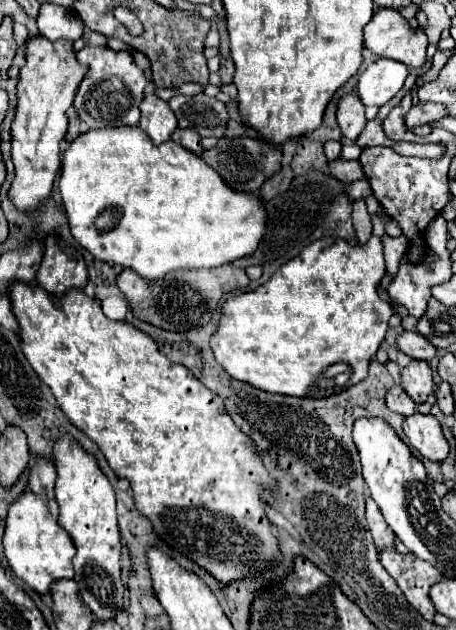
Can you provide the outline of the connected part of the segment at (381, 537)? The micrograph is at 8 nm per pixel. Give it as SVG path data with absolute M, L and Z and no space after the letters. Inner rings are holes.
M367 498L367 522L369 522L369 532L375 540L377 550L387 550L395 546L395 534L387 526L383 514L379 514L379 506L371 498Z

